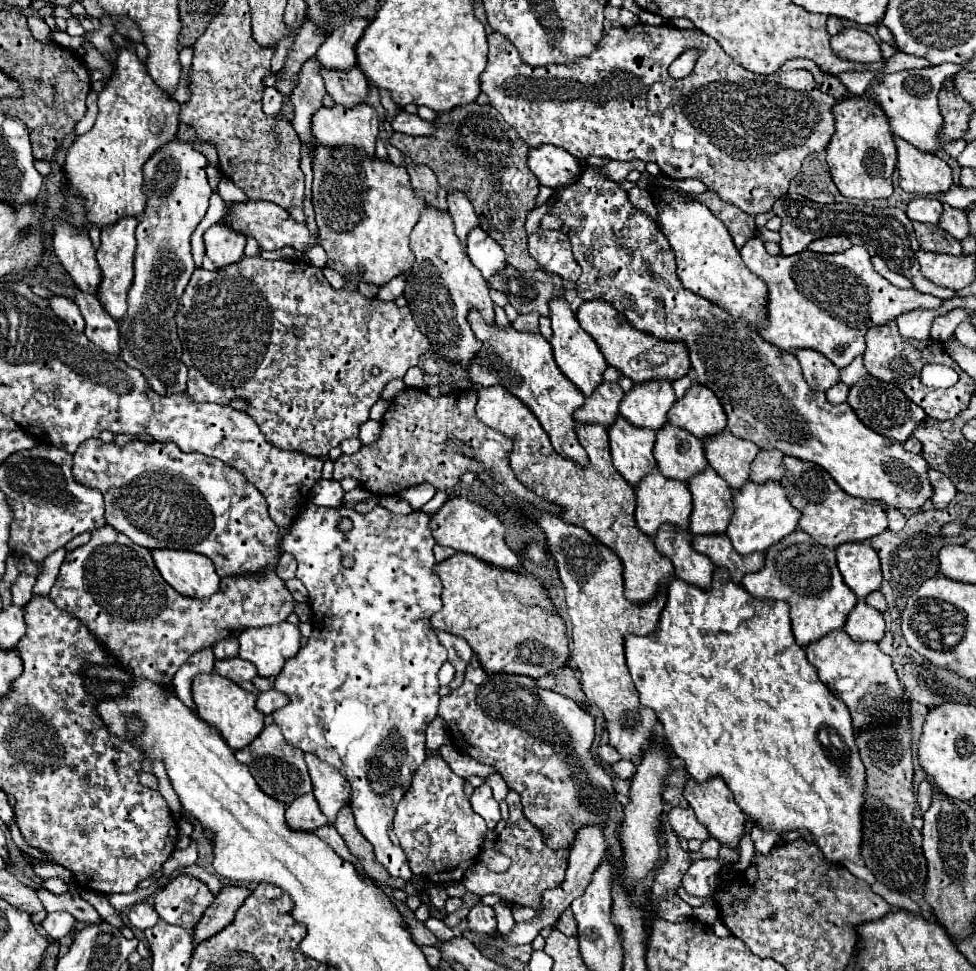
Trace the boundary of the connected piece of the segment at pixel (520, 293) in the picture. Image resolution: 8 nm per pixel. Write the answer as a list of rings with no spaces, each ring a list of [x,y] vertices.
[[[505,264],[503,270],[493,274],[487,286],[503,292],[519,314],[539,312],[541,316],[549,316],[549,298],[565,294],[557,274],[553,276],[543,270],[519,272],[511,264]]]

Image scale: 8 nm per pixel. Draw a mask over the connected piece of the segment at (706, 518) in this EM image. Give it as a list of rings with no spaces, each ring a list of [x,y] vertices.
[[[707,466],[697,478],[689,478],[687,484],[693,510],[689,516],[689,532],[691,534],[723,534],[729,526],[729,518],[733,516],[731,488],[723,482],[723,478]]]

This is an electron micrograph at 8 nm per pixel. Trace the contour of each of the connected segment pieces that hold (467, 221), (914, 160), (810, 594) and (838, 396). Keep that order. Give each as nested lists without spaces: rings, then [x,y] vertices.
[[[449,192],[447,194],[447,206],[449,206],[447,210],[455,222],[455,234],[461,240],[461,244],[465,246],[465,238],[467,238],[469,230],[473,230],[473,226],[479,224],[479,218],[475,216],[473,206],[463,192]]]
[[[893,138],[899,160],[899,184],[911,194],[941,194],[953,186],[951,168],[937,158],[911,146],[901,138]]]
[[[795,530],[765,552],[765,566],[759,572],[743,576],[745,590],[761,600],[785,600],[791,606],[791,628],[799,646],[807,646],[831,630],[843,628],[857,596],[843,582],[835,550],[815,544],[809,534]]]
[[[839,382],[837,386],[829,388],[829,390],[825,392],[825,396],[827,396],[827,402],[841,404],[841,402],[845,402],[845,398],[847,398],[847,392],[849,392],[849,386],[845,386],[843,382]]]

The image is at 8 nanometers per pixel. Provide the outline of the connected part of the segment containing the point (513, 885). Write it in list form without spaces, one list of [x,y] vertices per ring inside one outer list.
[[[511,790],[507,794],[505,802],[509,804],[511,816],[507,820],[505,830],[497,836],[495,846],[499,848],[499,852],[503,852],[505,856],[511,858],[511,866],[503,874],[491,872],[485,866],[473,866],[473,872],[465,872],[463,886],[469,890],[477,890],[477,894],[481,894],[481,896],[497,894],[505,902],[511,902],[517,906],[531,906],[533,910],[539,910],[541,894],[549,888],[557,888],[565,880],[569,850],[553,852],[545,846],[541,834],[537,834],[537,830],[533,830],[533,826],[529,826],[529,822],[525,822],[525,816],[521,814],[521,796],[517,792]]]

